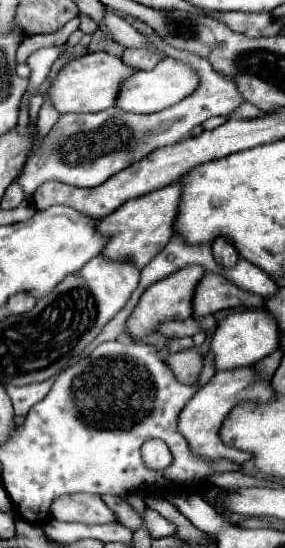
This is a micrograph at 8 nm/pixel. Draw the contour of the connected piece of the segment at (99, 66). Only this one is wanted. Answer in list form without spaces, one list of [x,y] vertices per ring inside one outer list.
[[[94,52],[94,54],[84,54],[76,60],[72,60],[68,66],[62,68],[62,72],[56,76],[52,82],[50,90],[46,92],[46,98],[52,100],[54,108],[60,114],[68,112],[100,112],[116,104],[118,98],[118,88],[122,88],[122,82],[134,74],[134,66],[126,66],[122,58],[108,54],[108,52]]]

